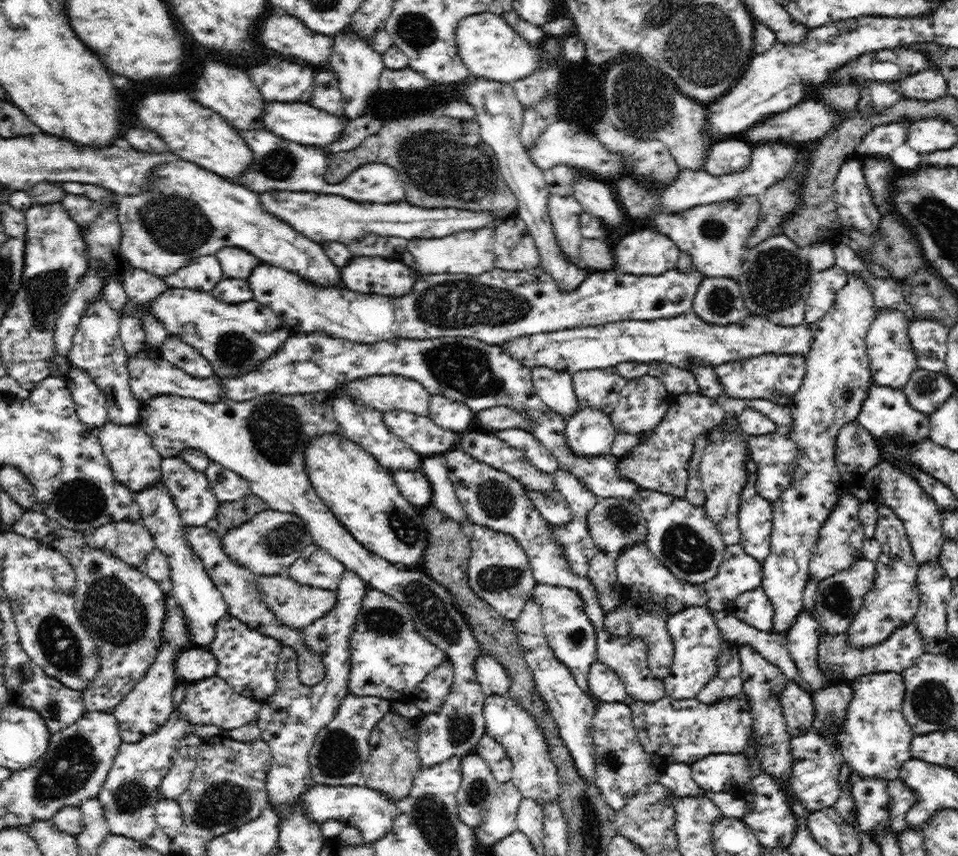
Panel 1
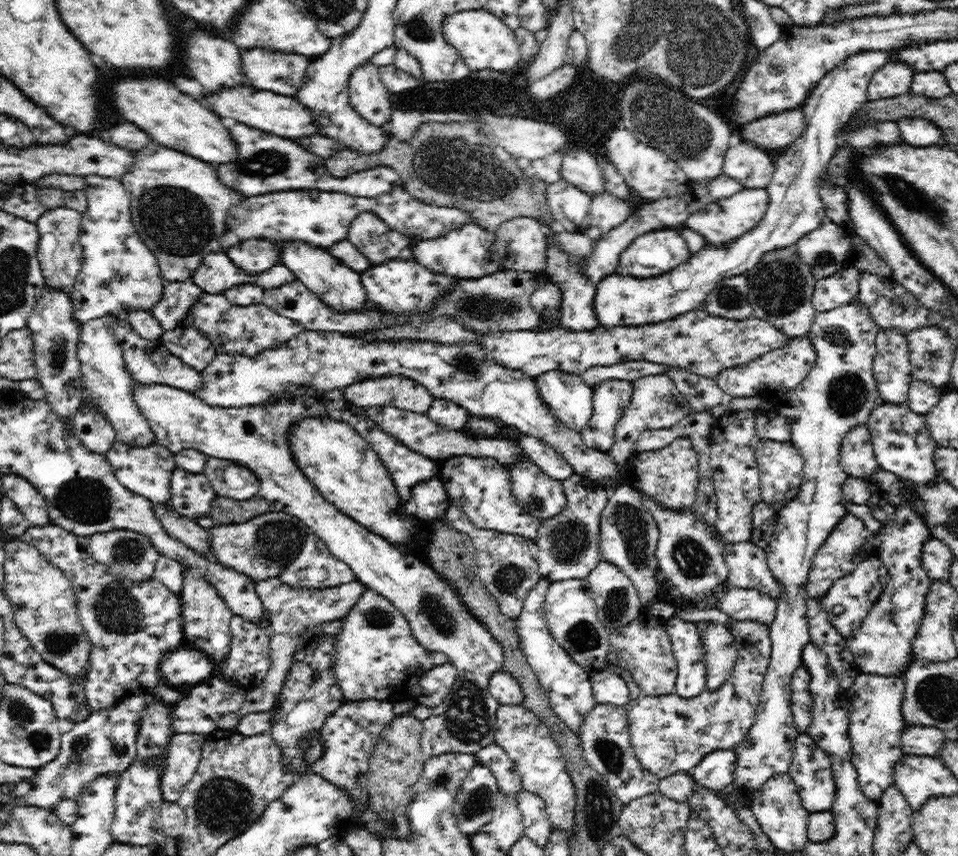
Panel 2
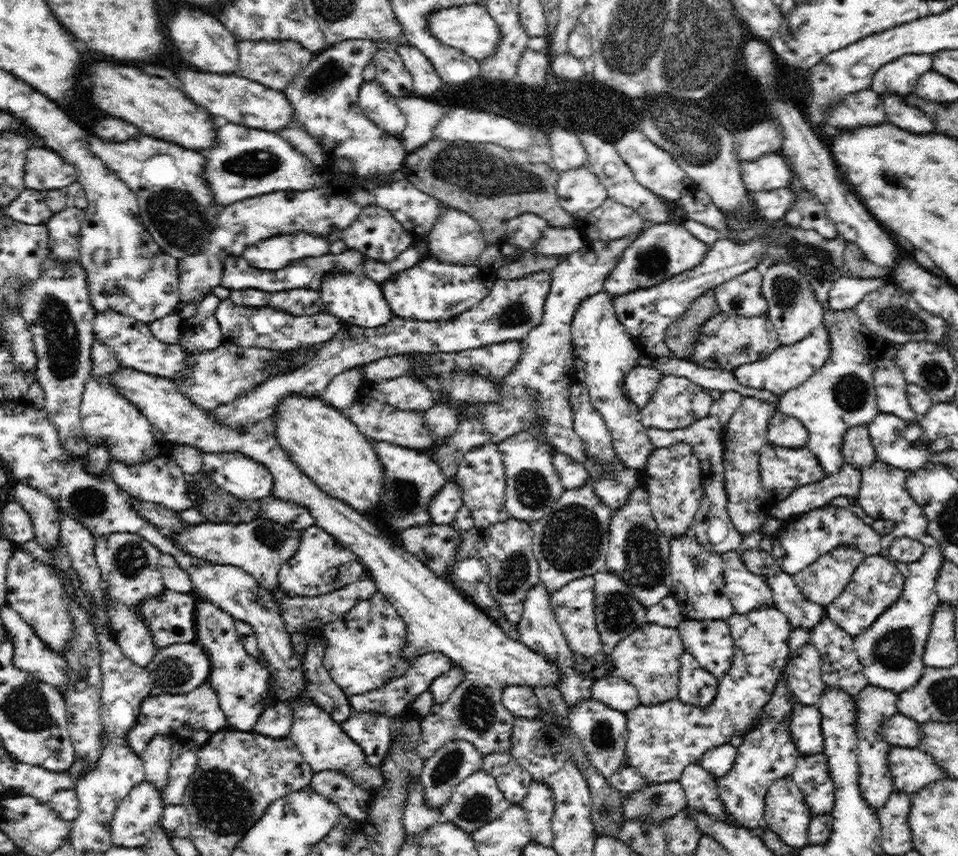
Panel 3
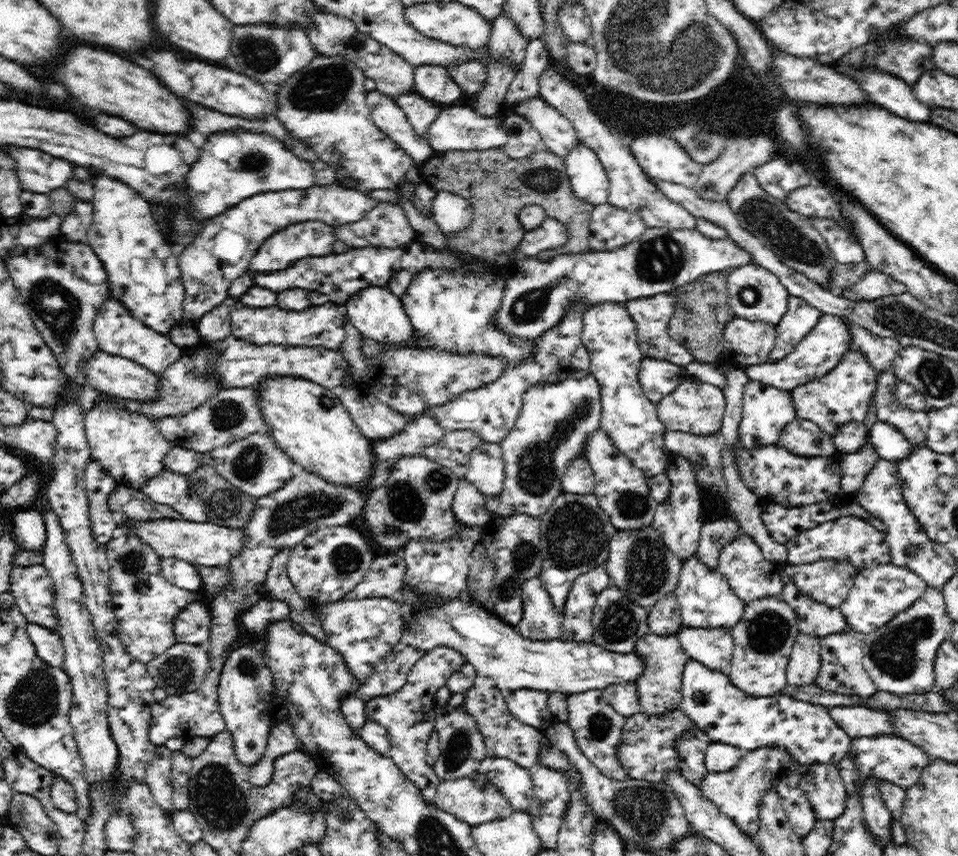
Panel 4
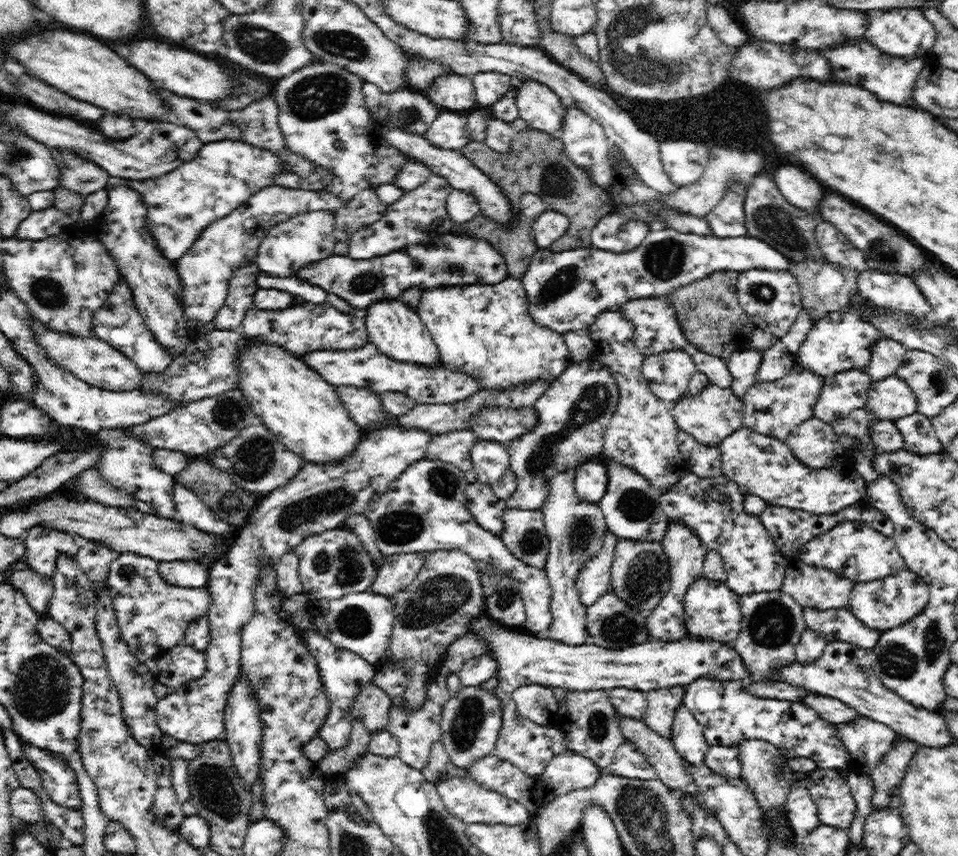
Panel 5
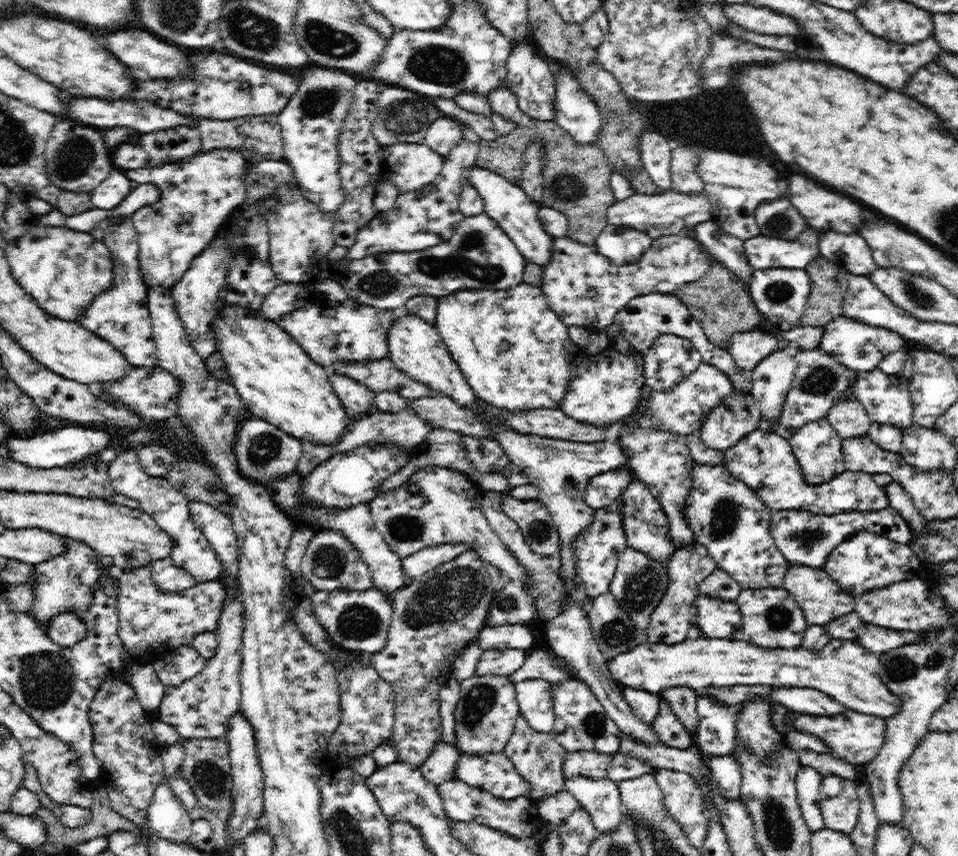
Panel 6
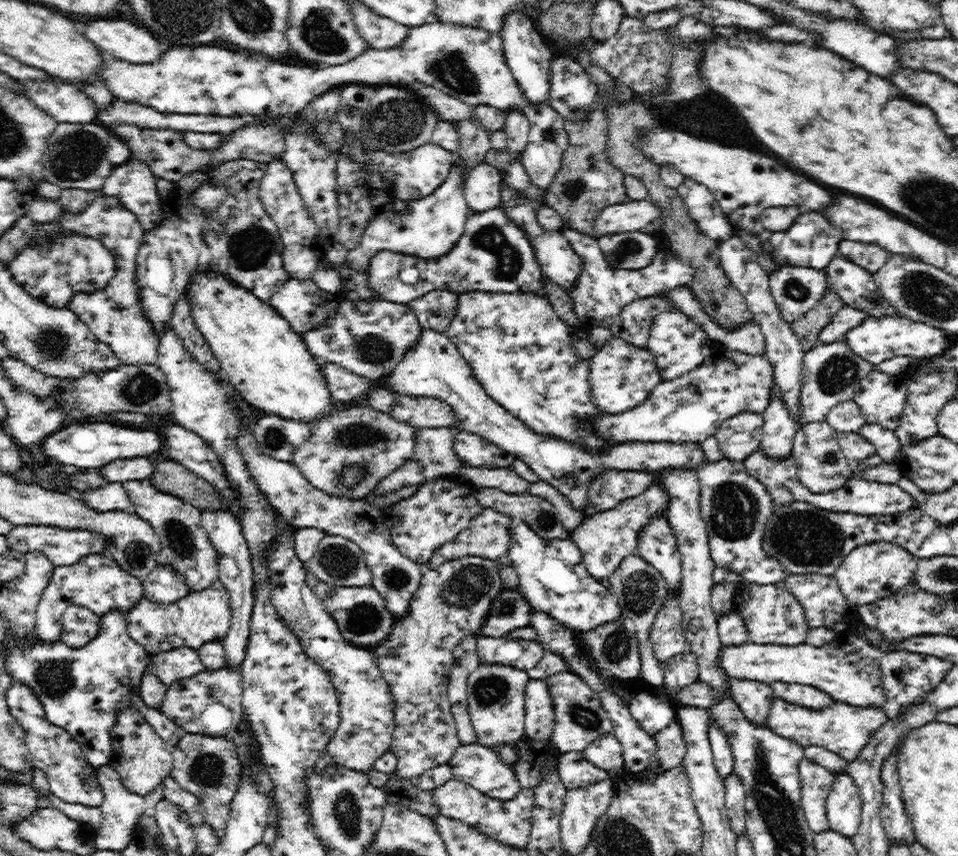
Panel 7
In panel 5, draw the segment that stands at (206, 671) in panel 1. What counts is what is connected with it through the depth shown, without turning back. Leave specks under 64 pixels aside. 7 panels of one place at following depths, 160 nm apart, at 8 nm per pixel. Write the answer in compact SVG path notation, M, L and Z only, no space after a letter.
M188 645L169 648L164 654L144 662L143 668L150 669L158 684L170 689L178 688L185 683L202 676L206 670L206 655Z

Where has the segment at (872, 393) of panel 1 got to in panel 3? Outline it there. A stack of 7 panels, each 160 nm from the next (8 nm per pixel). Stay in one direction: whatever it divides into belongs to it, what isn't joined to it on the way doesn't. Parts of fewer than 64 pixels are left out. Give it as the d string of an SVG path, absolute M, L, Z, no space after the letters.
M880 413L868 424L878 461L914 472L935 458L922 441L920 424L908 424L893 414Z

